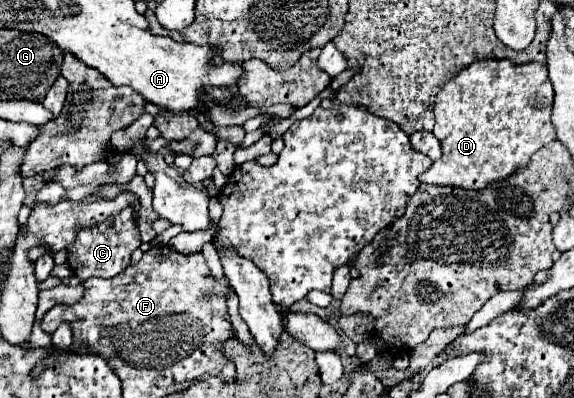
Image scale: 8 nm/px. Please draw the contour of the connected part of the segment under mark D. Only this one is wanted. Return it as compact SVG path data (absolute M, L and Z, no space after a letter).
M477 60L455 74L435 96L435 128L433 134L441 142L443 156L419 176L419 182L459 188L485 188L489 182L507 178L515 168L521 168L529 158L555 140L551 124L553 86L543 64L513 64L511 60Z

